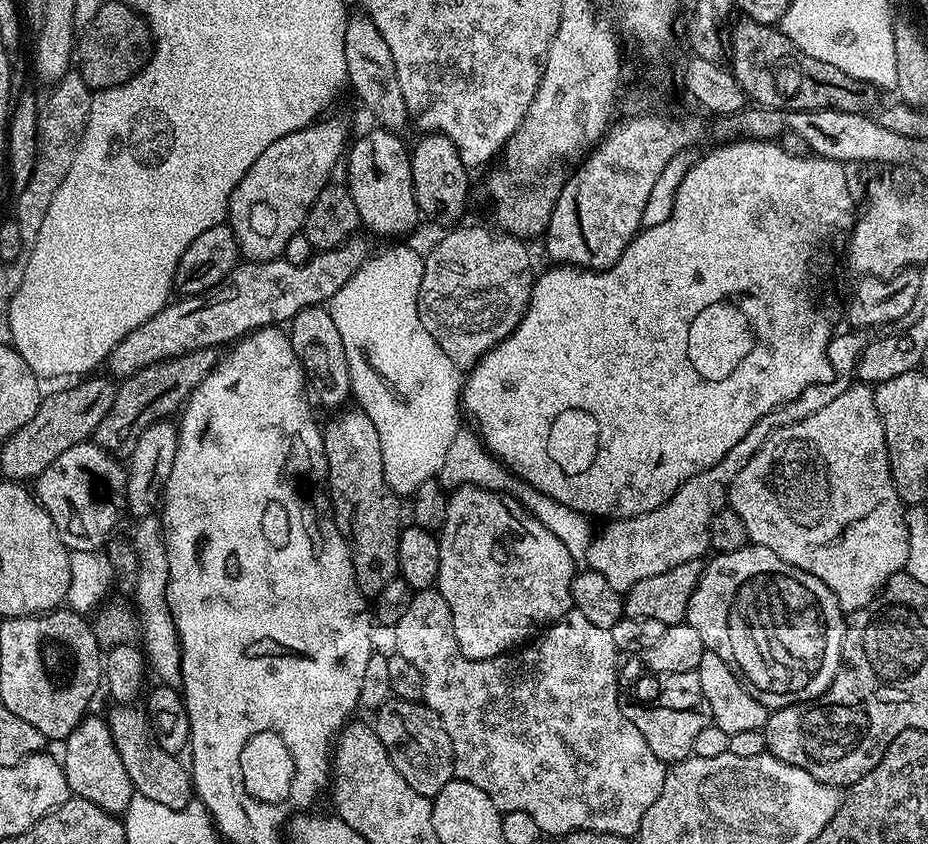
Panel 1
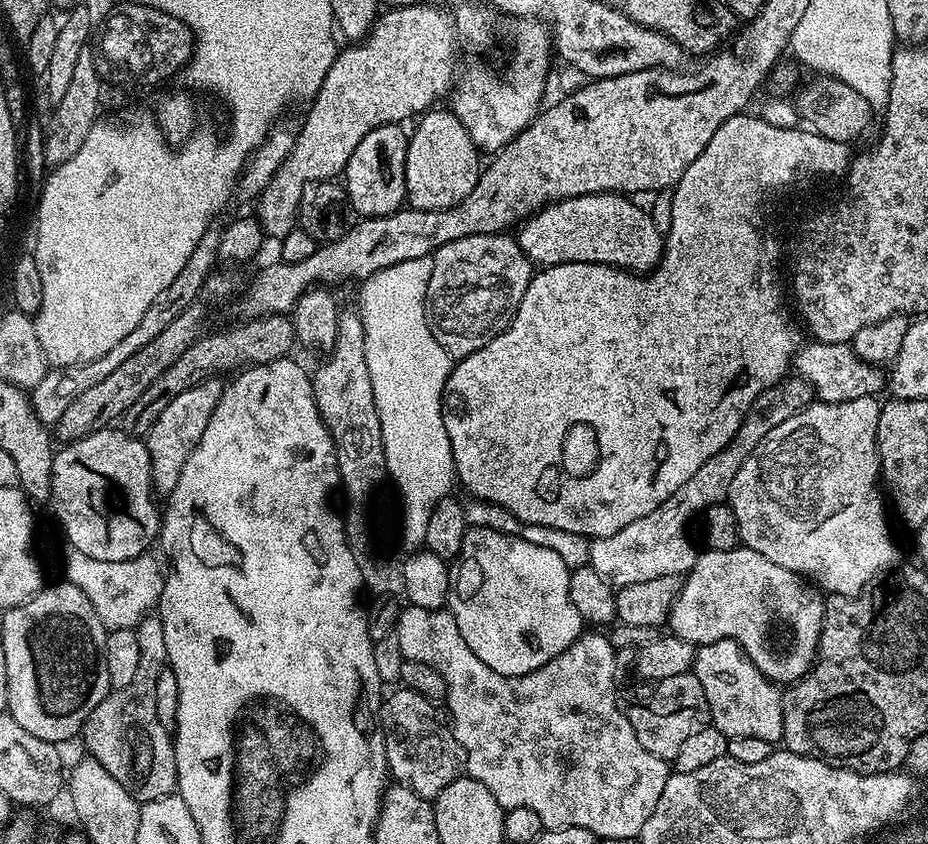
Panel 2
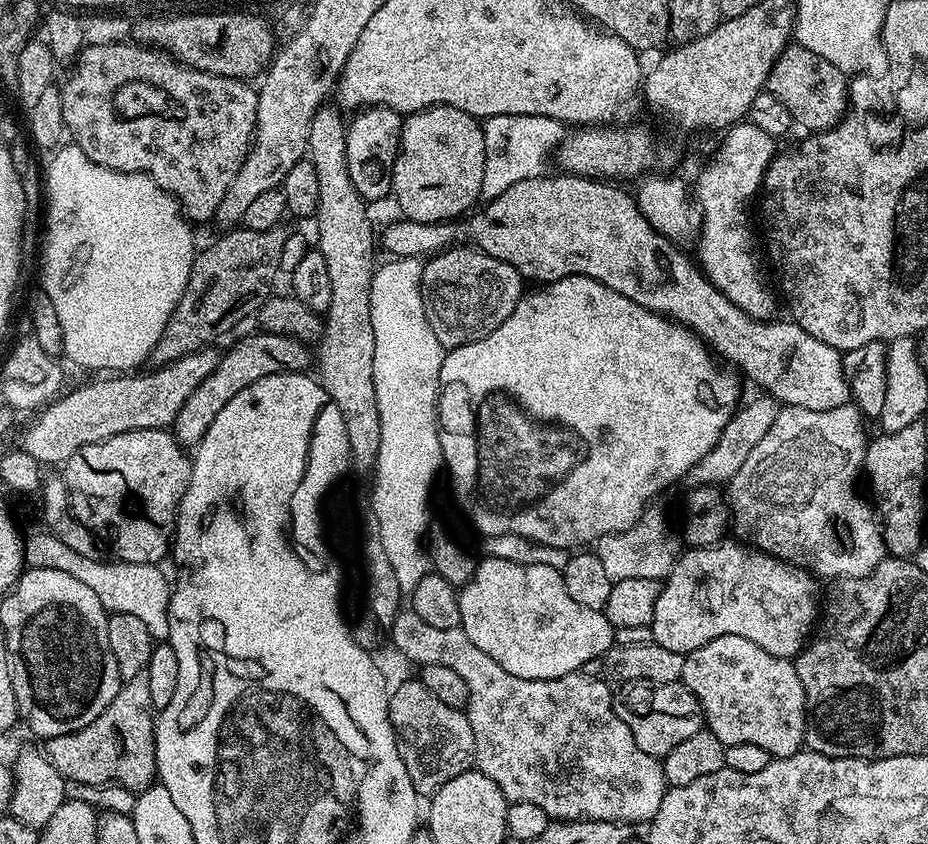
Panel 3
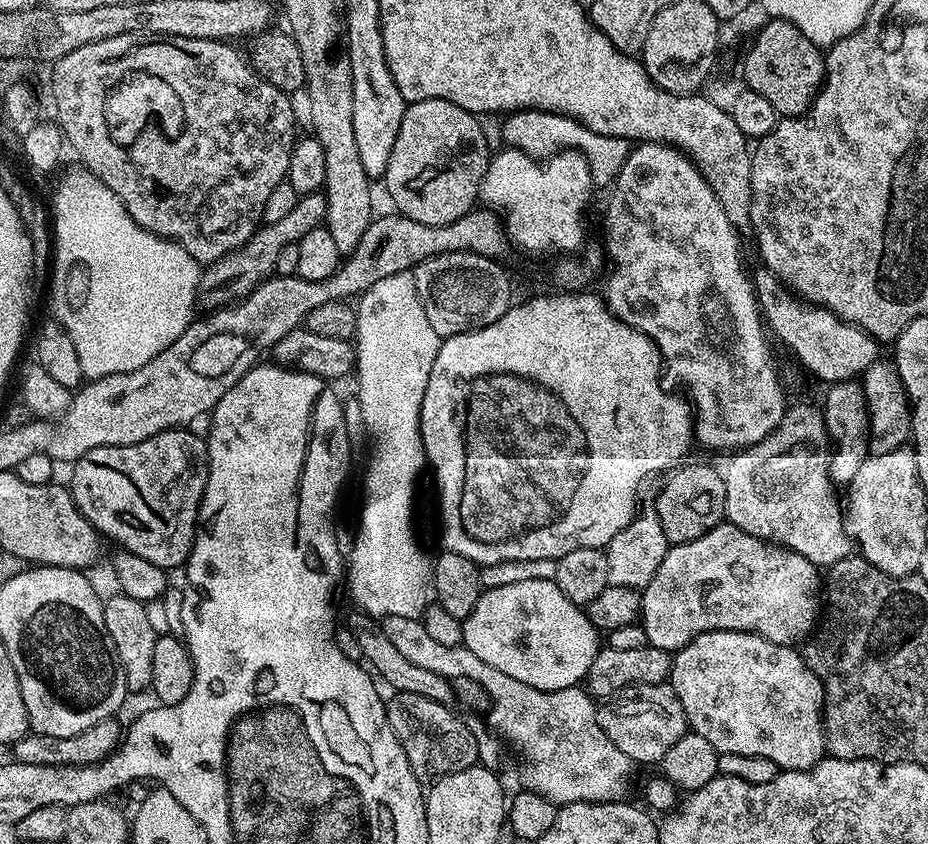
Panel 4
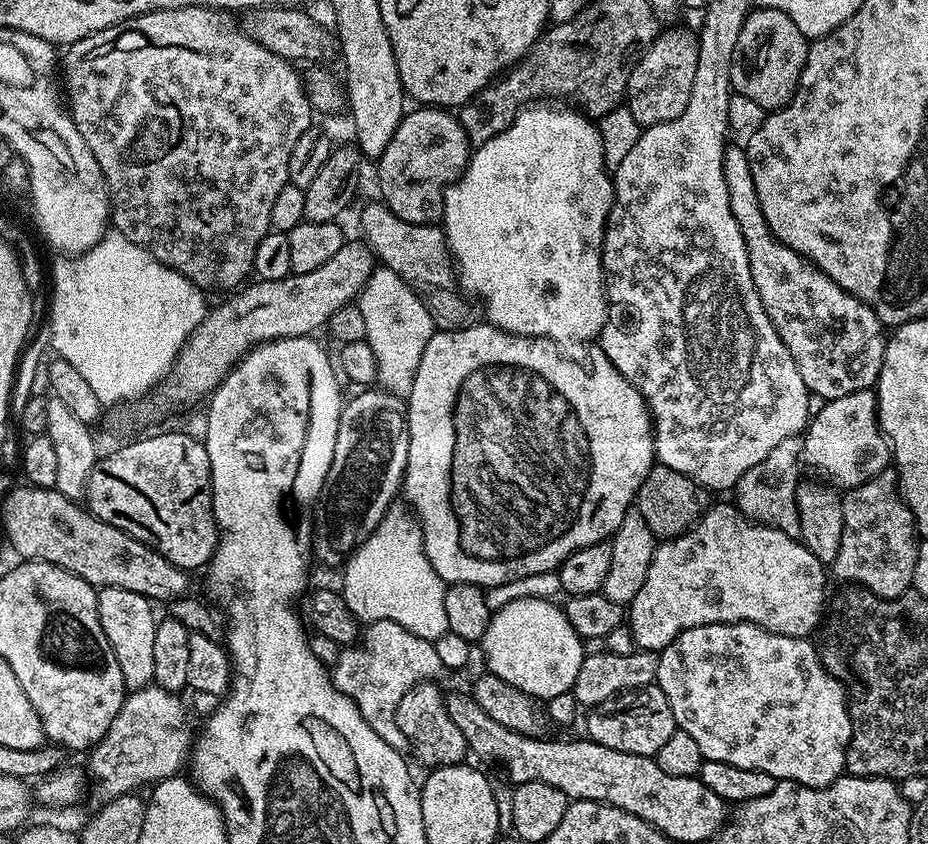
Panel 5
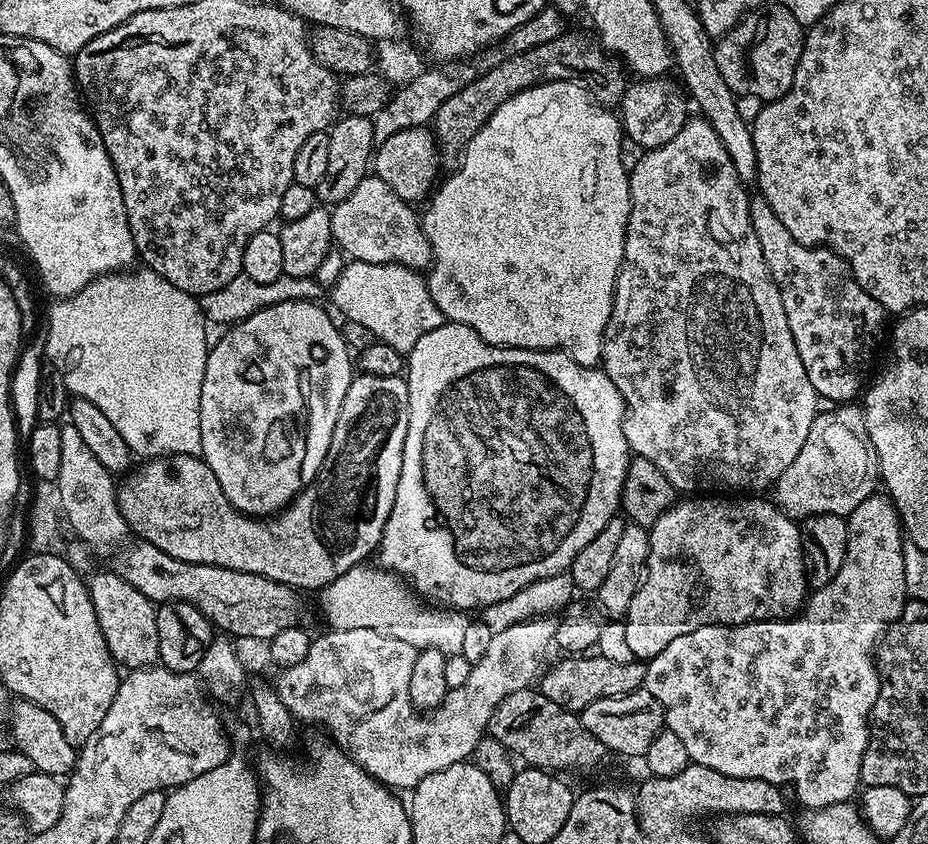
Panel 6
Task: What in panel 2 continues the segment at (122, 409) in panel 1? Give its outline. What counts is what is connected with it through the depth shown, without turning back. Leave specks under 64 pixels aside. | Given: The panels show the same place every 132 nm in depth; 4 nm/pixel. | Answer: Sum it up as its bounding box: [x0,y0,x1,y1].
[123,315,297,437]

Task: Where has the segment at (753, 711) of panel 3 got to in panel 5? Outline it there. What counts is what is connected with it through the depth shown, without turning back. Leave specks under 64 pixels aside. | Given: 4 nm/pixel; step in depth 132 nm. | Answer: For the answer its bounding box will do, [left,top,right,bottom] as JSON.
[654,624,852,788]

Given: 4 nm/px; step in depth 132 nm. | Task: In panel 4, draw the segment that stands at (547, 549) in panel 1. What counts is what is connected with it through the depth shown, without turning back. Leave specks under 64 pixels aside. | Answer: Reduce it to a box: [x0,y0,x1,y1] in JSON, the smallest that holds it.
[462,578,602,691]

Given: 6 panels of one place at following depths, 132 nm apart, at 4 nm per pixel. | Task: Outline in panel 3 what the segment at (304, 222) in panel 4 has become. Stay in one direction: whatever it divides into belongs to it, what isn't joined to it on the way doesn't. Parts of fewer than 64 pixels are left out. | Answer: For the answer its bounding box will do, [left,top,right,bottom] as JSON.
[152,226,289,365]

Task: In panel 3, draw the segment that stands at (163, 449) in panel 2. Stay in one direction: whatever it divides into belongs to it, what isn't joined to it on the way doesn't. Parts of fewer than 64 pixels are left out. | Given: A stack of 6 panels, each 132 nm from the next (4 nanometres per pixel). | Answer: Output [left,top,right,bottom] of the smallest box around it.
[170,330,313,446]

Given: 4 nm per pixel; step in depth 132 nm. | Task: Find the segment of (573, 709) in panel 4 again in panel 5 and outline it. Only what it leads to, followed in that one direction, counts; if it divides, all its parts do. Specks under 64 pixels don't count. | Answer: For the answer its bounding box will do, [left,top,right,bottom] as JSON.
[330,620,444,750]

